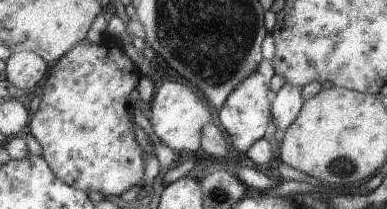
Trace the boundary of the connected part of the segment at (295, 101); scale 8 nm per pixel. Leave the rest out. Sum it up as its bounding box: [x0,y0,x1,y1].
[272,85,304,135]

